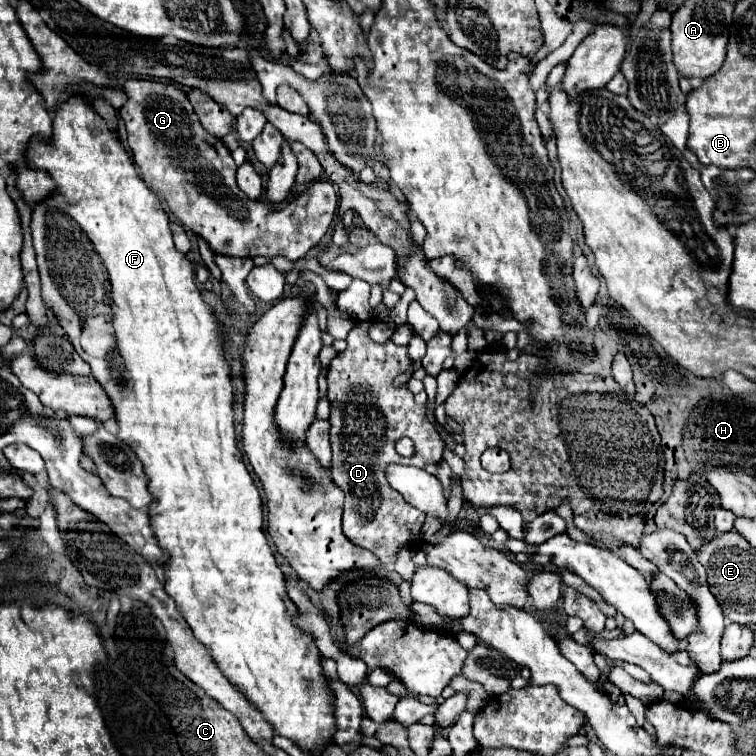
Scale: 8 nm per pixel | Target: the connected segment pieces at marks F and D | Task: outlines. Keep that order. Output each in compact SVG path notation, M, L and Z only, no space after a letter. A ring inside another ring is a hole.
M73 95L57 109L53 111L53 133L45 141L39 135L33 137L25 151L25 161L33 169L47 171L49 177L55 181L55 191L45 197L41 203L33 207L33 245L37 253L37 267L41 275L41 295L63 327L65 335L73 343L75 351L91 365L93 377L101 383L105 393L109 395L113 409L115 409L115 421L117 421L117 437L127 443L139 461L143 463L143 473L147 477L147 489L153 497L153 501L147 505L149 519L151 519L151 531L157 539L157 545L167 553L167 561L161 563L161 571L165 577L165 591L175 599L179 613L193 629L193 635L209 649L211 657L217 661L221 673L227 677L229 683L233 683L247 699L249 703L261 711L265 721L277 731L277 735L291 739L303 753L311 755L315 747L325 751L329 745L333 745L333 737L337 733L335 713L333 713L333 695L327 689L325 673L321 667L323 655L319 653L313 637L299 629L293 621L299 617L297 605L287 595L287 579L283 571L279 569L275 555L267 543L265 531L263 531L263 501L261 495L253 483L253 477L247 471L247 465L243 463L243 455L237 449L235 439L235 411L233 411L233 381L231 381L231 367L225 359L225 347L223 347L223 331L221 323L217 321L211 307L203 301L197 285L195 285L195 271L191 261L175 249L169 229L169 217L163 211L161 201L157 195L143 183L143 179L137 173L137 167L125 149L119 133L113 133L109 129L107 121L93 109L93 105L81 97Z
M359 321L351 333L347 335L347 349L339 353L329 367L327 373L327 383L329 391L327 397L331 401L331 451L333 451L333 461L331 461L331 477L333 483L339 485L345 493L345 509L343 509L343 533L353 541L355 545L369 549L379 557L381 563L393 565L395 555L399 547L409 545L415 547L421 543L421 525L425 521L425 515L419 509L413 509L405 499L389 485L385 469L391 463L397 465L415 465L419 469L425 469L427 465L437 465L443 455L443 441L439 433L435 431L435 425L427 421L425 407L417 405L413 401L413 393L409 391L407 385L395 387L393 381L407 373L413 371L413 361L407 357L407 345L395 345L391 339L385 343L375 343L369 337L369 327L371 321ZM401 437L409 437L415 443L415 457L405 459L395 451L395 443Z

